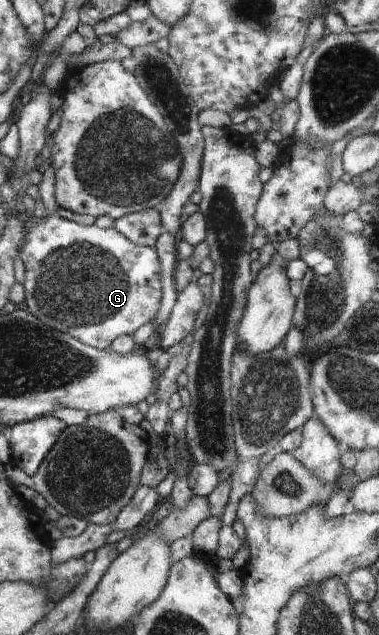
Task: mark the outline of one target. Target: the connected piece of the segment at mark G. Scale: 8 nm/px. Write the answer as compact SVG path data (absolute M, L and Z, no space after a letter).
M52 158L50 167L46 168L43 174L44 178L37 187L39 188L40 196L42 197L45 207L48 208L48 216L44 222L36 222L36 225L26 232L20 251L20 258L22 258L22 262L24 262L26 271L26 279L24 280L25 302L23 307L51 329L69 334L88 346L102 350L110 349L110 344L112 344L115 338L122 335L133 335L140 326L144 326L147 322L152 323L154 318L158 316L158 310L160 310L160 304L162 304L162 274L160 273L160 259L158 259L158 253L155 247L133 243L122 233L119 233L114 227L101 229L96 225L82 225L60 217L56 212L58 206L54 196L55 170L53 169Z

